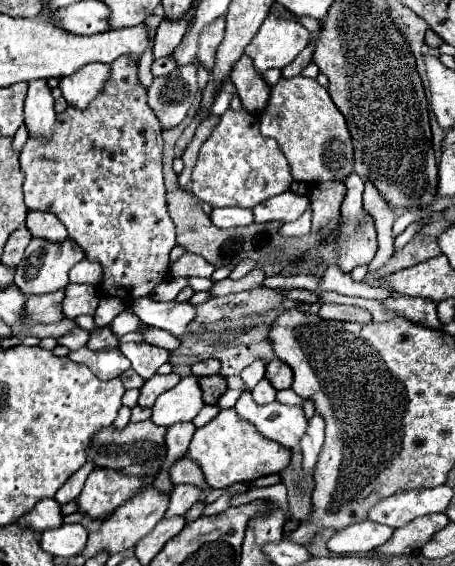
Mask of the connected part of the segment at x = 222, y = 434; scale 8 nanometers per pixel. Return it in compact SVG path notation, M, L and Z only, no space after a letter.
M226 408L220 410L218 416L206 426L196 428L184 458L190 458L200 466L208 486L228 488L236 482L252 482L260 476L280 472L284 466L288 466L290 452L274 440L262 436L250 422L242 420L234 408Z

